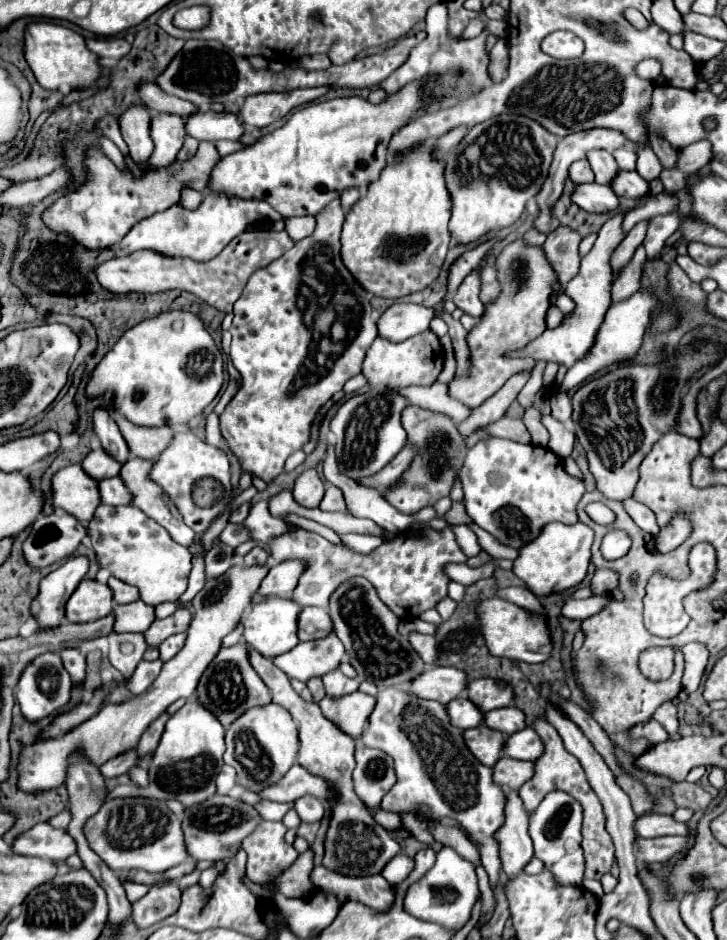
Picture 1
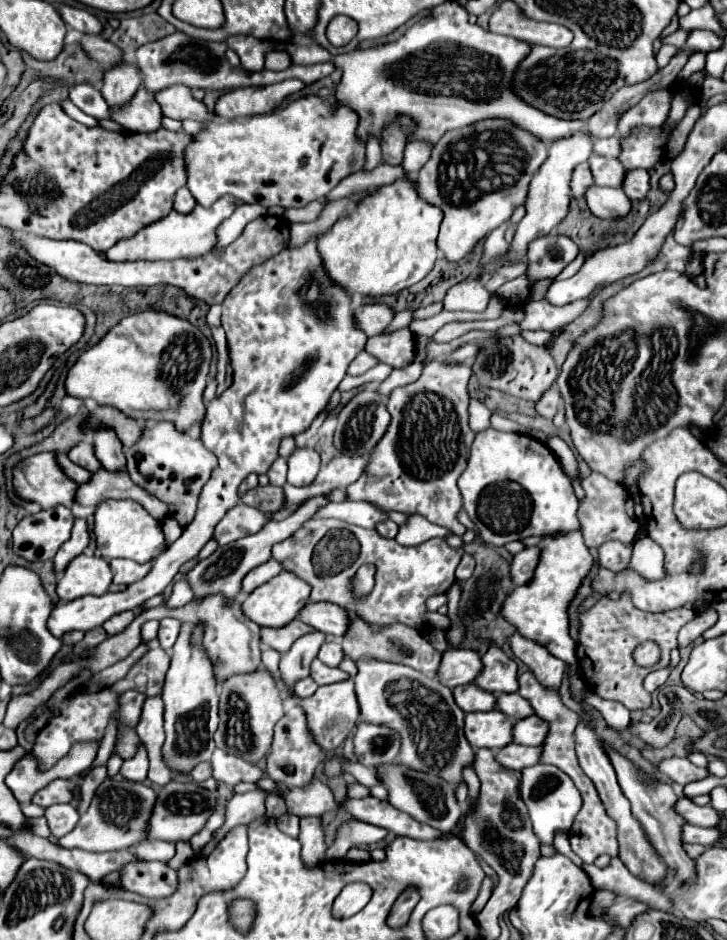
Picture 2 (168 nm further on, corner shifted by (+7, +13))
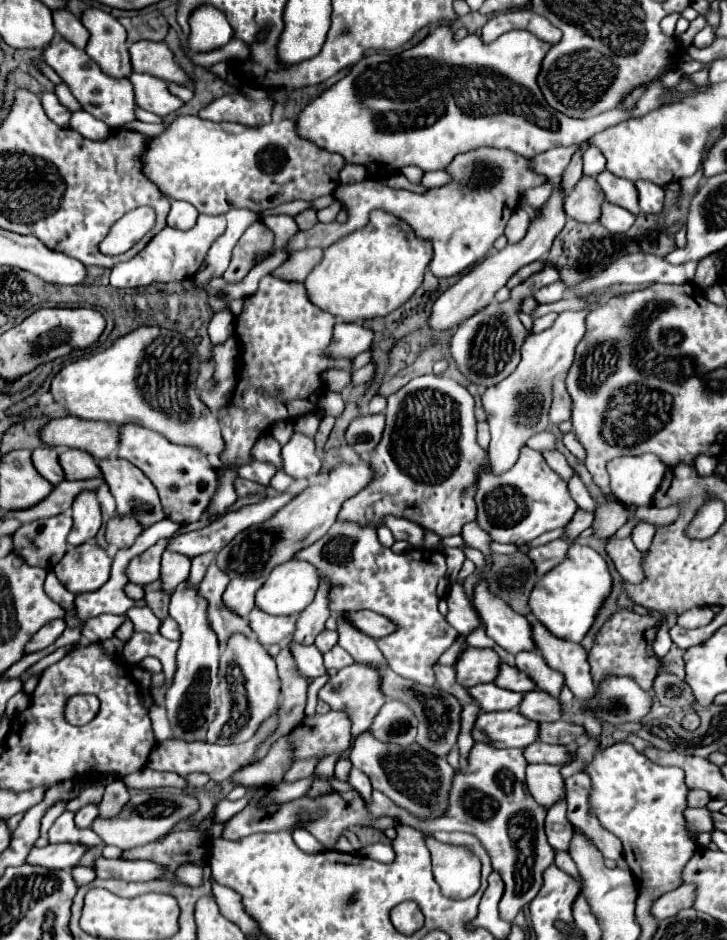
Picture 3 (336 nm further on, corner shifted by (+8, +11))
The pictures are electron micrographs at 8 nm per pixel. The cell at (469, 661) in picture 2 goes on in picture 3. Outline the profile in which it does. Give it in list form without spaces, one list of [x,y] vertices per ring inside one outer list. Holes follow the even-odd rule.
[[[468,648],[460,656],[456,672],[458,672],[456,680],[464,688],[472,688],[484,682],[494,682],[500,672],[500,656],[490,648]]]

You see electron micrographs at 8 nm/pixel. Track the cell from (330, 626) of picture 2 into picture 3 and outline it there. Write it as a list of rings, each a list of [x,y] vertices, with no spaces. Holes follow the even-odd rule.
[[[360,610],[360,612],[352,612],[348,616],[358,630],[362,630],[368,636],[374,636],[376,640],[384,638],[396,630],[396,624],[392,624],[392,620],[388,620],[386,616],[380,616],[372,610]]]

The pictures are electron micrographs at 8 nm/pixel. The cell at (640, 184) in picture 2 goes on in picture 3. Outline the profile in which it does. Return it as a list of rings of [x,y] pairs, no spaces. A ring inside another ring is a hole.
[[[640,180],[636,182],[638,188],[638,198],[640,198],[640,210],[646,214],[656,214],[662,212],[664,206],[664,190],[652,182]]]

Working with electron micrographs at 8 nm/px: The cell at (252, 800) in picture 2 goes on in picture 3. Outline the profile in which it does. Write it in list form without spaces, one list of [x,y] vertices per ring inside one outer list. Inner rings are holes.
[[[308,758],[308,760],[296,760],[292,764],[292,768],[288,770],[288,774],[284,776],[284,782],[292,782],[292,780],[300,780],[300,778],[306,778],[314,772],[316,764],[320,762],[320,758]]]

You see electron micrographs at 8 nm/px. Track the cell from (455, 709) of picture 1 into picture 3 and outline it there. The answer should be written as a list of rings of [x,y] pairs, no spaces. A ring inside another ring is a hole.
[[[490,682],[490,684],[478,684],[476,688],[468,688],[468,692],[472,694],[472,698],[476,700],[476,704],[480,704],[480,708],[484,712],[514,710],[514,708],[520,706],[520,700],[524,698],[524,694],[498,688],[494,682]]]

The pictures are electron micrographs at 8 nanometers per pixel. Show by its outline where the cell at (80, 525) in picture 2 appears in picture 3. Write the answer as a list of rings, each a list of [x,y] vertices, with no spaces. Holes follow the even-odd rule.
[[[80,492],[72,504],[74,526],[68,534],[68,548],[76,548],[86,540],[92,540],[102,526],[102,510],[96,500],[96,492]]]

